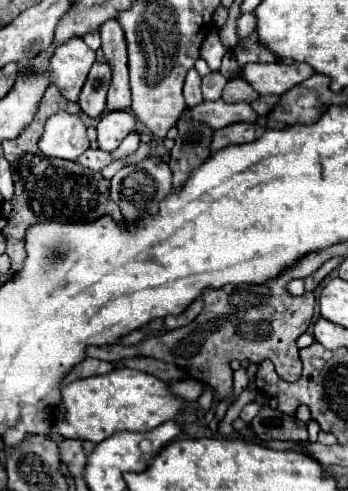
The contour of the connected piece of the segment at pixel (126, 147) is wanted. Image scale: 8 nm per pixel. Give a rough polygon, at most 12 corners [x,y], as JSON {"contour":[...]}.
{"contour":[[130,135],[120,143],[112,157],[134,153],[140,145],[140,137]]}

